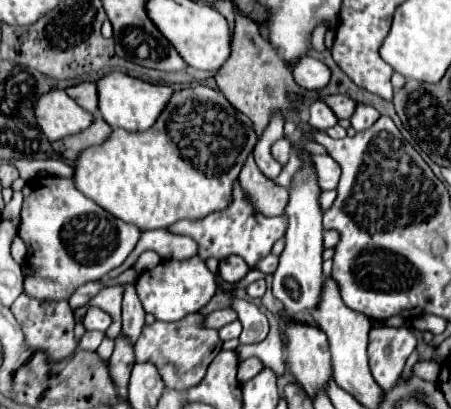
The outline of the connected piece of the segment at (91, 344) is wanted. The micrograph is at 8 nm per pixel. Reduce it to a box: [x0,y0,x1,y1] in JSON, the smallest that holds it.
[80,332,104,350]

